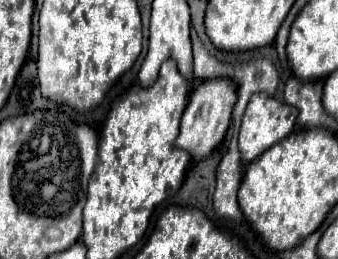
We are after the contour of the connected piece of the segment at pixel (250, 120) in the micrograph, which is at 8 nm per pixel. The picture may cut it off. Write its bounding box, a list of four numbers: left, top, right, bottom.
[240,92,298,162]

